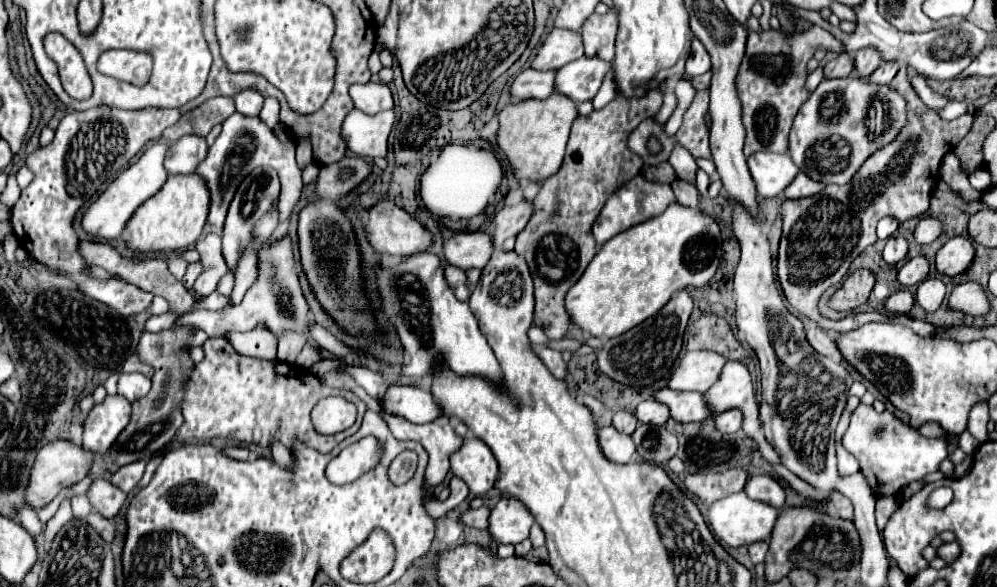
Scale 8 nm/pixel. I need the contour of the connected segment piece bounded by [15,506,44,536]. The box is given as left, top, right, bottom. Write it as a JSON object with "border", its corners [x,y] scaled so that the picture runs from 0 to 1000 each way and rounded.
{"border":[[[28,862],[19,865],[15,886],[33,913],[40,910],[44,901],[44,896],[37,882],[36,872]]]}

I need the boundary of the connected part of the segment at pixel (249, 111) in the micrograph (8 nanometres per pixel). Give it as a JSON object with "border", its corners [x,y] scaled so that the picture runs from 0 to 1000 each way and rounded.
{"border":[[[240,157],[240,164],[234,164],[238,191],[242,191],[244,198],[260,198],[262,184],[264,184],[264,167],[260,164],[260,157]]]}

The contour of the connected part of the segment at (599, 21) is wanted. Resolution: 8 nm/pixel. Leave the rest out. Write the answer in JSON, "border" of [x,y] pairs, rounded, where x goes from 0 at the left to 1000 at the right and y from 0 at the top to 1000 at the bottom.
{"border":[[[611,17],[607,27],[593,24],[583,44],[583,65],[587,78],[587,95],[599,95],[613,106],[617,95],[617,58],[619,58],[619,24]]]}

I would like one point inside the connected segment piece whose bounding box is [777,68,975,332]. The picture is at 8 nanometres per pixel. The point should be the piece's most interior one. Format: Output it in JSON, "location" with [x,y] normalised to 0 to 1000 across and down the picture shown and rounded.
{"location":[824,400]}

